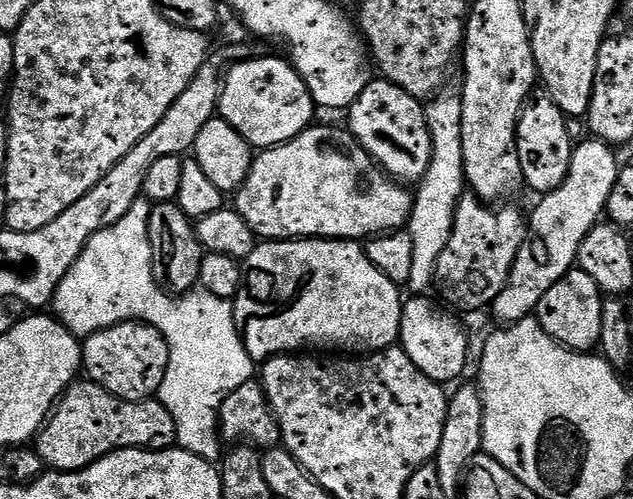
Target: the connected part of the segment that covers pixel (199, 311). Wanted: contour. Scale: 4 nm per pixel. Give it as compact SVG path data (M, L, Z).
M141 198L133 202L133 206L129 206L129 214L125 214L125 218L121 218L113 226L102 228L89 238L89 242L83 247L83 253L79 255L69 274L65 274L55 292L53 312L71 333L80 338L91 336L109 324L124 324L126 320L153 325L164 336L169 346L169 366L165 370L165 378L158 390L157 399L163 403L165 410L169 410L169 414L173 414L173 422L177 426L175 439L178 447L215 462L221 456L221 402L225 402L225 398L233 394L237 386L245 386L245 382L253 379L257 372L257 364L247 353L243 339L239 337L235 325L234 303L217 302L213 294L202 290L172 296L157 286L153 278L151 243L147 233L147 216L152 207L152 201Z

